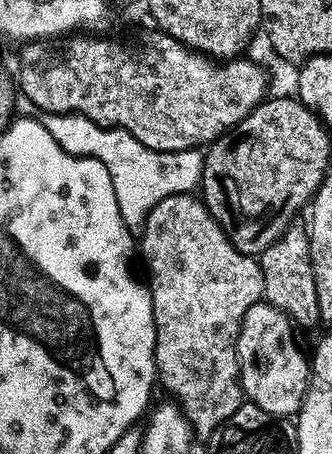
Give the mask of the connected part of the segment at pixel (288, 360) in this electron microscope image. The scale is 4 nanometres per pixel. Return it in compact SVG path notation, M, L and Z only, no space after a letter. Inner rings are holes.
M262 299L257 301L243 315L241 330L237 336L237 358L241 364L241 392L252 404L263 407L276 417L286 419L292 418L300 413L301 405L305 402L305 392L309 390L309 375L311 372L311 361L303 350L297 346L295 326L289 320L288 315L279 307L270 305L268 301Z

